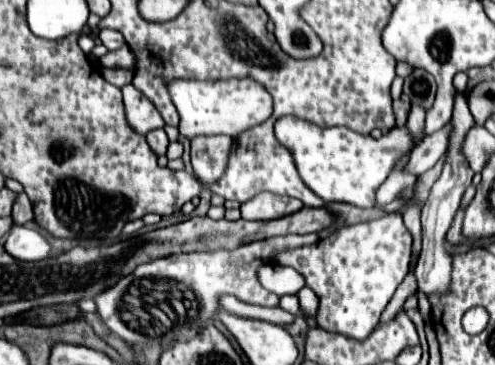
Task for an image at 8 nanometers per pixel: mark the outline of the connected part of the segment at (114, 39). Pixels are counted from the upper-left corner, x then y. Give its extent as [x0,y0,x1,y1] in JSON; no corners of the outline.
[99,29,125,51]

